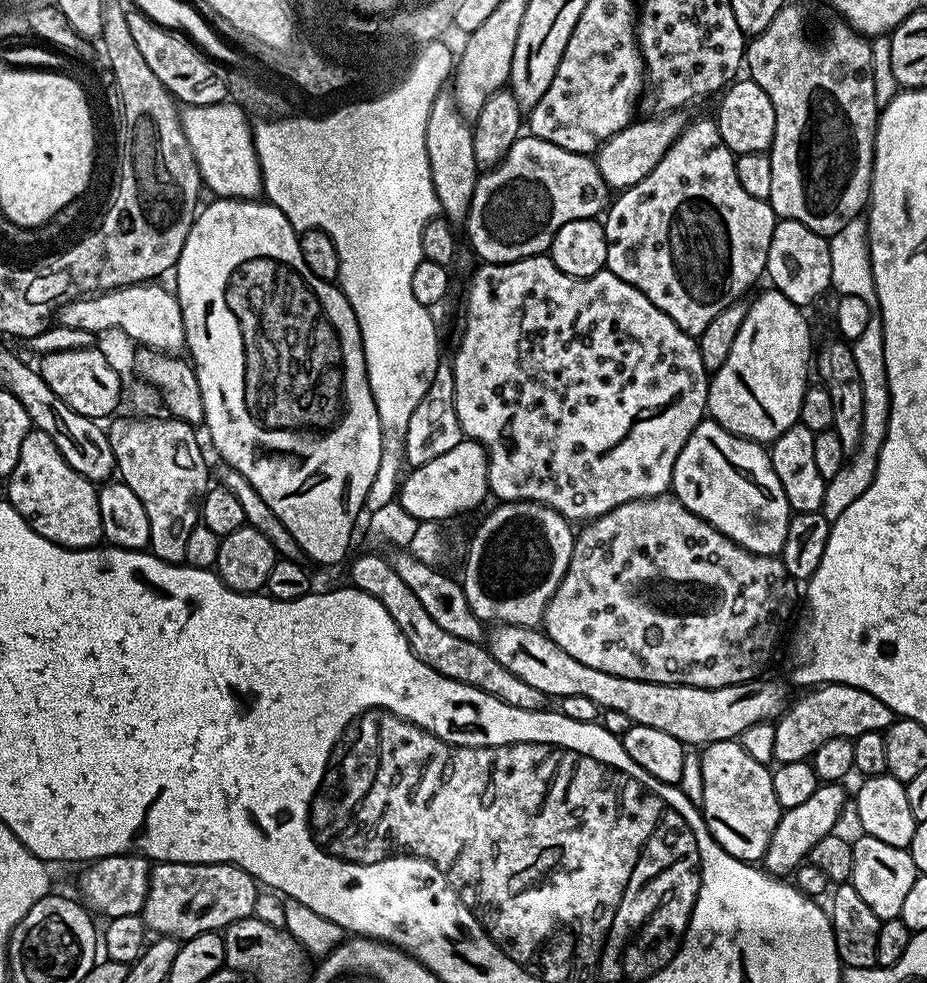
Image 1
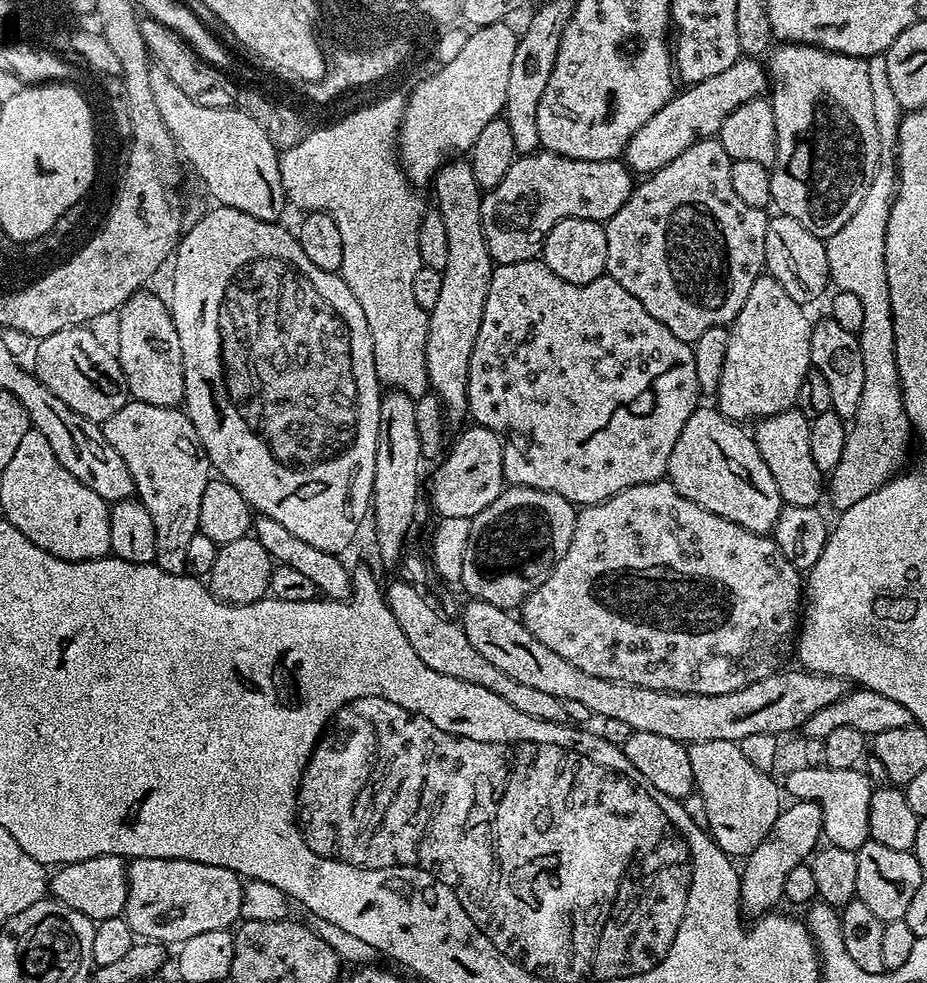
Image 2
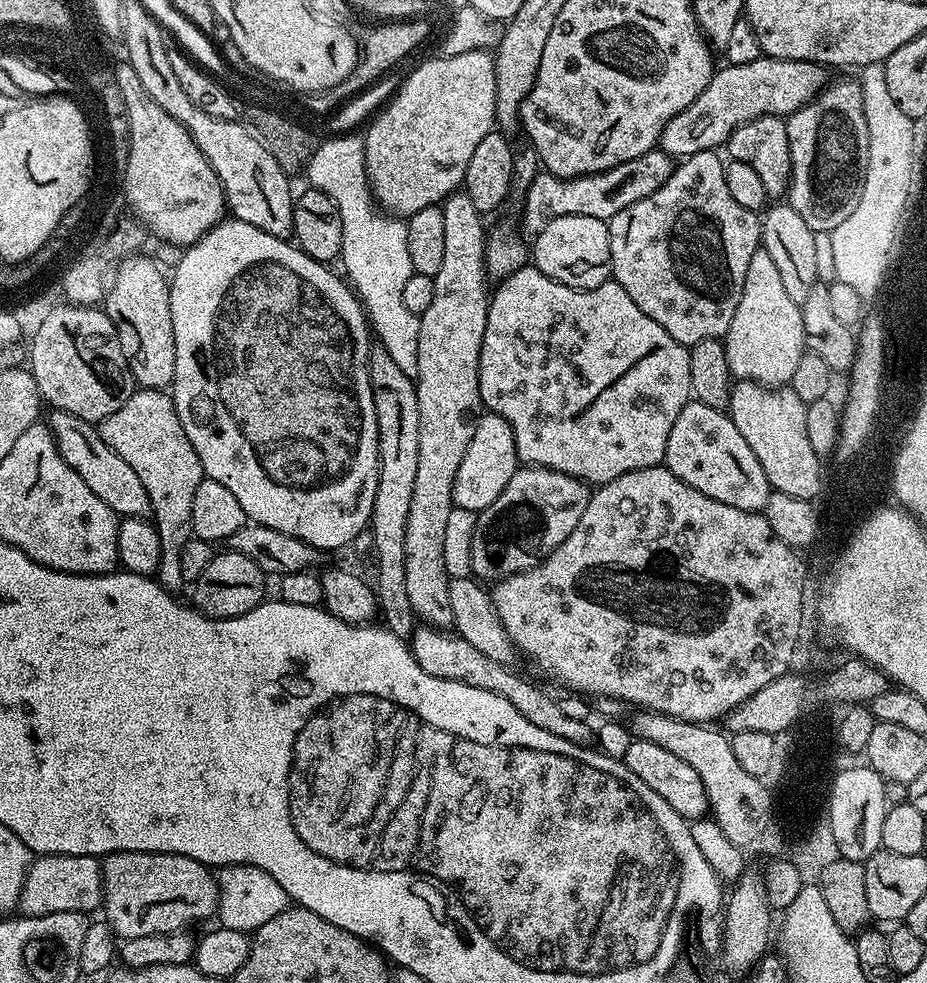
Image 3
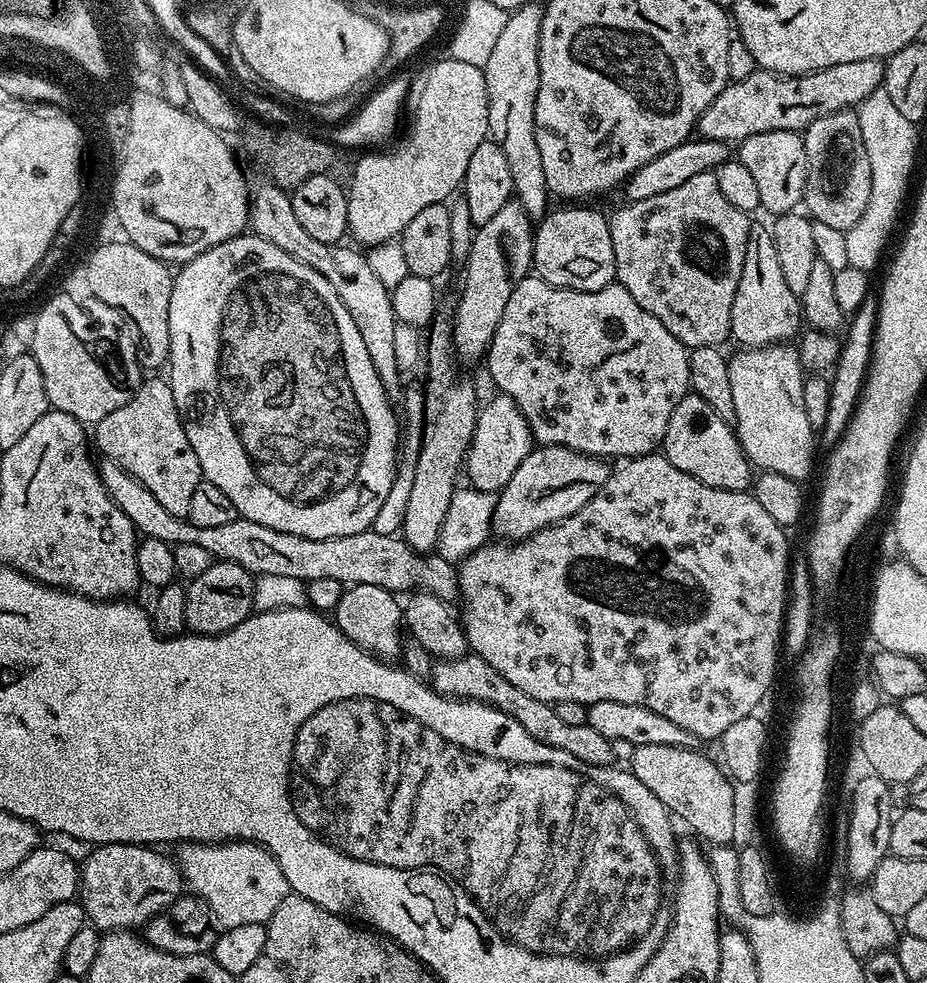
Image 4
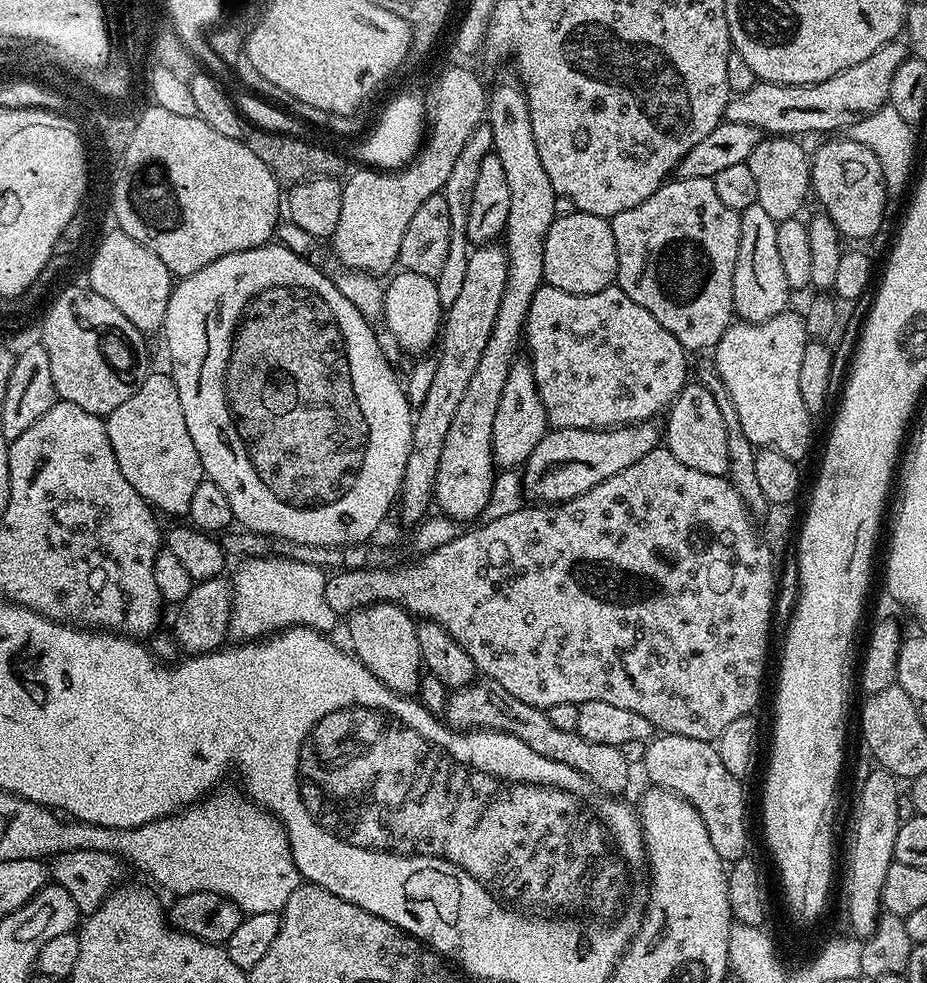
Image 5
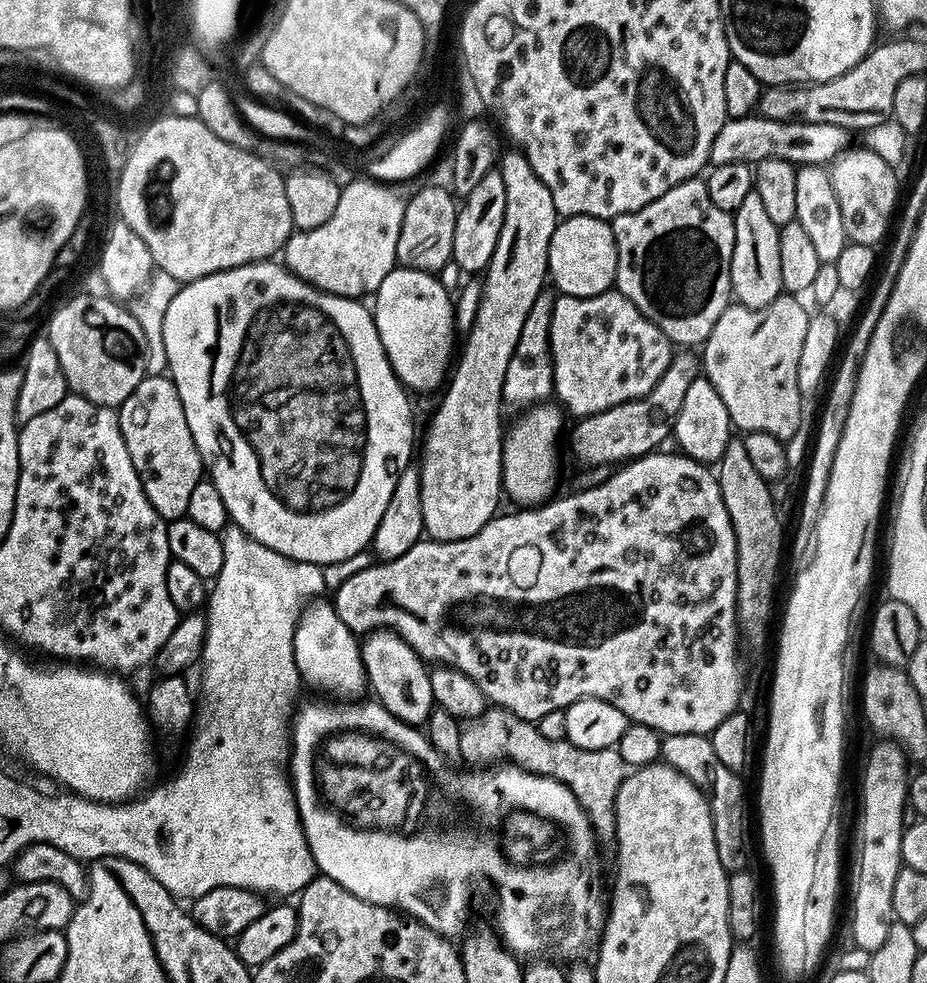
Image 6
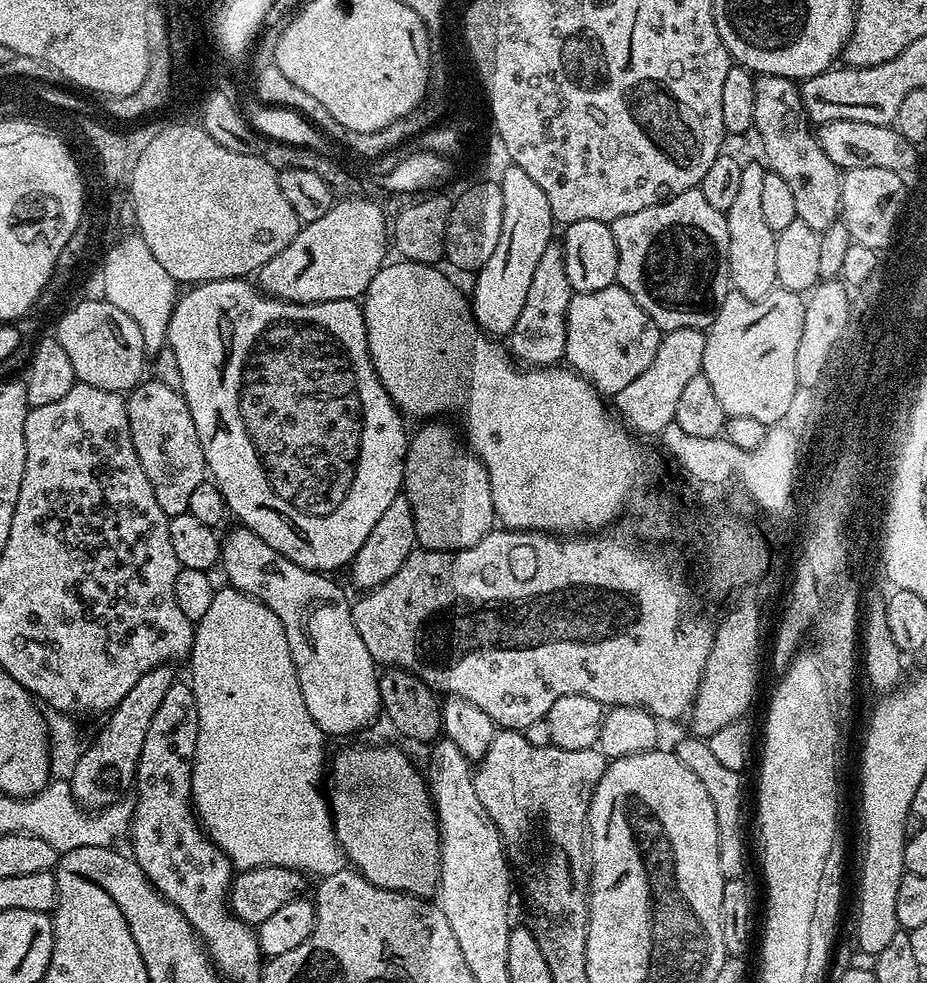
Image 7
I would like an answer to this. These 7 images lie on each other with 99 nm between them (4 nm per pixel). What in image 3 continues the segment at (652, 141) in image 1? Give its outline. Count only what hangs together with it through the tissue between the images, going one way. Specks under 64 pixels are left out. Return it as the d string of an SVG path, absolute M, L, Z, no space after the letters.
M761 54L746 66L728 64L717 67L710 82L686 110L674 114L660 135L659 151L673 158L687 158L699 152L711 152L727 145L737 126L763 116L792 115L816 97L829 83L829 69L805 60L779 60Z

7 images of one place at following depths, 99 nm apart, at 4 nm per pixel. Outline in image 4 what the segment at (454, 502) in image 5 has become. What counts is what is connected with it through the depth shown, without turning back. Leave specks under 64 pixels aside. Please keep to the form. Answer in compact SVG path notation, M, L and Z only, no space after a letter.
M526 2L509 15L502 34L495 40L494 50L484 65L486 98L488 99L488 135L501 148L510 166L514 198L533 218L549 211L550 193L546 173L542 170L542 153L536 141L534 106L538 98L538 38L542 26L543 7Z

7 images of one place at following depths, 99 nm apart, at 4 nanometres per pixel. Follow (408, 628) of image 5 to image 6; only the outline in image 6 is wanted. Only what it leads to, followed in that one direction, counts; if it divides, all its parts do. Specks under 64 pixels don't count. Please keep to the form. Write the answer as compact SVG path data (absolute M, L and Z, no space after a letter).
M387 630L367 633L363 637L360 653L364 673L368 676L367 687L379 704L402 722L427 725L436 699L434 690L430 690L430 668L424 659L397 632Z

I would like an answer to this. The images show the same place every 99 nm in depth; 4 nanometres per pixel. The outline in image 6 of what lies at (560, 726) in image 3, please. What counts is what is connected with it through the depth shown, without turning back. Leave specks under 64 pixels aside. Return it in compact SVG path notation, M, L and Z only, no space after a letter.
M488 706L480 717L461 727L460 760L469 760L472 766L492 766L505 760L528 772L537 772L540 776L549 776L567 784L574 798L578 798L584 807L584 813L592 821L599 839L613 839L616 830L616 795L626 775L626 765L619 747L582 750L568 740L554 742L551 738L545 738L533 721L518 718L505 708Z

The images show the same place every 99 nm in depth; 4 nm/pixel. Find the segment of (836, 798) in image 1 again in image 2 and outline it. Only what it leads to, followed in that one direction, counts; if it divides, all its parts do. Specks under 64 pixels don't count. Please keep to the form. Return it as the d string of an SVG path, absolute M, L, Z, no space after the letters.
M798 800L789 805L778 814L774 826L770 826L770 834L766 834L766 838L762 838L762 842L758 842L755 850L743 861L740 903L749 917L759 918L771 913L775 909L772 907L784 900L784 887L790 870L805 863L821 843L824 822L820 805L814 800Z

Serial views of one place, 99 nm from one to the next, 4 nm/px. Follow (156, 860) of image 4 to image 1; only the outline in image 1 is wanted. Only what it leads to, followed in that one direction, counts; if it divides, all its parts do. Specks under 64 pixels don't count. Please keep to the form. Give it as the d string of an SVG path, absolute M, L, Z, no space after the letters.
M157 863L152 869L150 886L146 894L144 923L153 933L160 936L174 936L183 942L203 932L220 932L235 922L245 920L254 913L254 902L261 889L256 880L246 870L233 864L162 864Z

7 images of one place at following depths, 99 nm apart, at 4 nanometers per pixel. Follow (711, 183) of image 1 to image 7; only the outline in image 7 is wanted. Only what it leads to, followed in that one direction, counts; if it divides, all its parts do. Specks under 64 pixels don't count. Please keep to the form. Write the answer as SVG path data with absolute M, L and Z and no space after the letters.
M695 187L646 210L638 210L611 221L610 227L614 234L614 246L618 246L616 283L632 295L634 302L638 302L646 314L650 314L661 333L687 328L708 329L730 291L730 230L727 215L714 210L714 206L706 202L706 194Z

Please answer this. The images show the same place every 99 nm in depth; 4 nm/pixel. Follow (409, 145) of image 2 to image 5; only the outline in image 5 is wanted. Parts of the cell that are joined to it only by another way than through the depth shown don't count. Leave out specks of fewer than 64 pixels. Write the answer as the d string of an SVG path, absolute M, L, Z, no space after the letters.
M450 66L446 74L435 77L430 92L430 127L426 132L426 143L420 148L418 155L407 167L399 171L379 171L371 167L361 167L342 184L342 214L338 218L338 226L330 238L332 252L340 259L339 263L346 268L356 268L359 272L391 273L397 267L402 246L402 234L406 234L406 226L410 226L410 218L414 218L418 206L426 202L426 198L440 194L446 186L446 180L458 154L466 145L467 139L486 116L486 88L484 84L468 68Z

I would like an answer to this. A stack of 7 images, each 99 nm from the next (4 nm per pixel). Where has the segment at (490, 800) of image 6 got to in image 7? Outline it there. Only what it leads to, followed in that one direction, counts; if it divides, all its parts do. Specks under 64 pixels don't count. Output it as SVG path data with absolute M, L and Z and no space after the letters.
M356 744L353 748L342 749L333 760L331 757L330 780L331 776L332 829L336 831L336 840L347 863L374 886L431 897L437 891L440 878L440 826L436 822L436 810L425 777L412 769L411 758L400 748Z

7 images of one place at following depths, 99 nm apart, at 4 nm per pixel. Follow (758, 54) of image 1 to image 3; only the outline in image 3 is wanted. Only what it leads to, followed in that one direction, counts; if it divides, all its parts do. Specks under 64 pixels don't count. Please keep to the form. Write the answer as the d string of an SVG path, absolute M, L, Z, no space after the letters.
M833 79L821 88L819 94L806 106L802 106L787 117L786 138L790 142L790 162L792 177L788 183L786 202L798 214L802 214L802 222L810 226L817 234L830 234L858 206L858 198L862 194L862 182L866 170L866 114L862 114L862 90L855 79Z

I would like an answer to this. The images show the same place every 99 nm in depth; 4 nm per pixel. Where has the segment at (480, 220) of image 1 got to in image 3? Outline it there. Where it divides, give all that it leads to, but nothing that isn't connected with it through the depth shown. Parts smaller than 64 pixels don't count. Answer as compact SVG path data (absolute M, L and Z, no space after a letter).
M653 150L638 158L630 158L630 162L622 162L622 166L614 166L610 170L589 176L575 176L569 180L541 171L528 187L528 193L522 197L525 228L523 231L535 234L542 231L554 218L570 214L582 214L586 218L598 218L605 222L612 220L618 210L626 210L626 206L634 206L634 202L650 198L650 194L654 194L654 190L658 190L658 186L662 186L662 182L670 178L673 167L673 157L665 152Z

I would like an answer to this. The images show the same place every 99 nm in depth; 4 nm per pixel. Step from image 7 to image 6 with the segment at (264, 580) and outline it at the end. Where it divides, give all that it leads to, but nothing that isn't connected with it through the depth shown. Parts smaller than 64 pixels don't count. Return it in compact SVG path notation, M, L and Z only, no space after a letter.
M317 598L305 603L304 611L300 613L300 620L294 630L294 662L300 671L301 681L312 688L317 688L317 693L327 694L332 698L360 698L365 695L368 676L364 673L364 663L360 653L361 641L357 633L342 622L338 616L335 603L328 598Z

